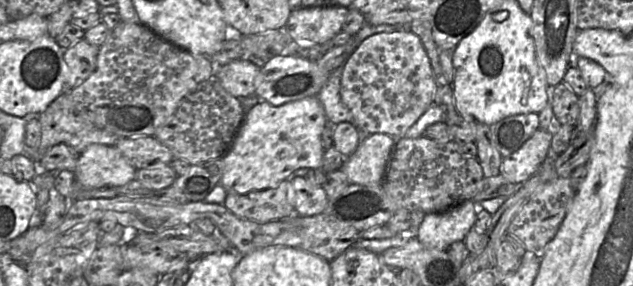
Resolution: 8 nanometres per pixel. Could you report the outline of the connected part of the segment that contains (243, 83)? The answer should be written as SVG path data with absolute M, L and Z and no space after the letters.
M235 59L216 68L216 75L223 88L234 97L252 96L260 67L249 60Z

